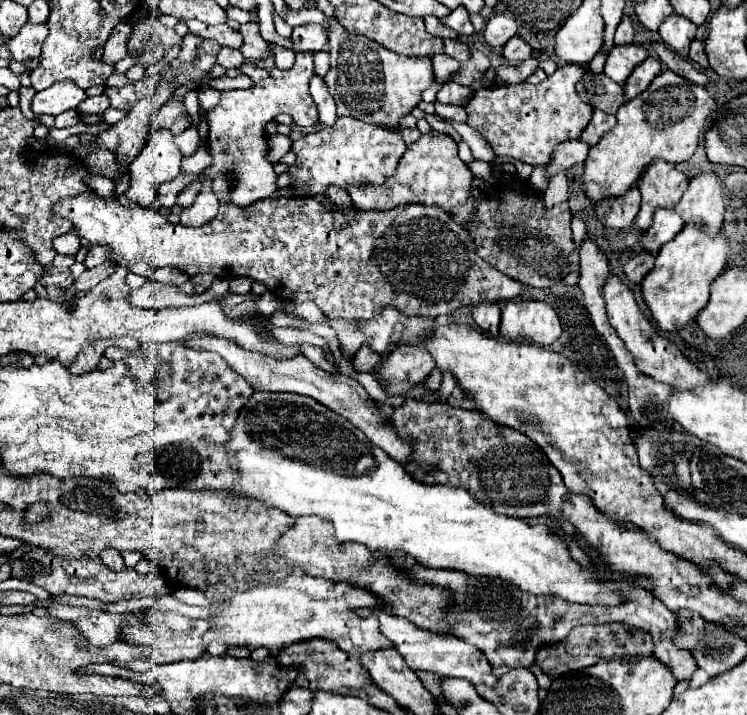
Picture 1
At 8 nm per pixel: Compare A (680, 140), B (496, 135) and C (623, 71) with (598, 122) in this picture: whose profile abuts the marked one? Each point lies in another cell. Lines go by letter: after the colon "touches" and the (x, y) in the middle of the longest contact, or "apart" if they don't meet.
A: touches (606, 132)
B: touches (586, 124)
C: apart

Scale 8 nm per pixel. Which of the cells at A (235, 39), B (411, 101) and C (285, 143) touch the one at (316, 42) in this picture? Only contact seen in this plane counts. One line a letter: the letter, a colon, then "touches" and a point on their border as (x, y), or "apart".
A: apart
B: touches (327, 38)
C: apart

